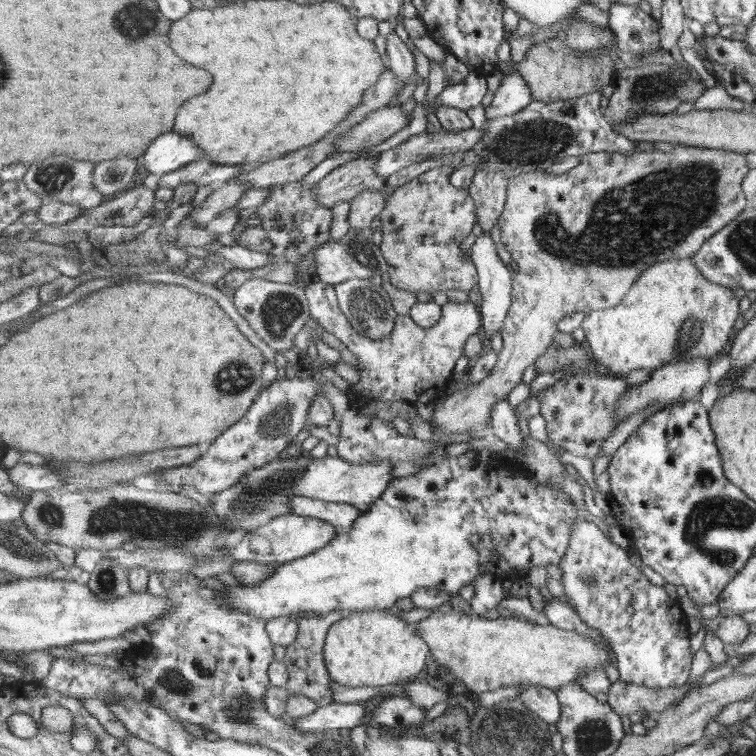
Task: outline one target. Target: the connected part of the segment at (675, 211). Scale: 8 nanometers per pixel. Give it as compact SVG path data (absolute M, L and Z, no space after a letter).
M687 142L687 144L684 145L678 145L673 147L671 151L668 152L662 152L657 150L648 151L648 152L640 152L635 151L635 153L632 154L621 154L621 152L587 152L586 154L580 154L580 162L575 167L569 169L568 171L565 171L563 173L555 173L554 171L550 171L549 169L542 169L535 172L527 172L527 173L521 173L519 176L515 176L510 179L510 183L508 184L508 199L505 205L505 210L503 211L503 214L501 215L501 219L498 222L498 225L501 230L501 242L505 246L506 250L511 254L511 257L516 261L516 264L518 266L517 273L514 274L514 281L513 281L513 294L512 294L512 305L509 309L509 314L507 315L507 320L505 321L505 324L502 328L502 338L503 338L503 348L501 351L498 352L499 359L497 359L497 365L493 367L493 371L491 371L491 375L489 375L486 379L483 379L479 381L479 384L477 383L471 383L467 386L459 386L458 389L449 396L445 396L444 400L441 400L440 398L437 398L433 402L433 424L438 427L438 429L441 431L441 433L445 435L457 434L457 435L468 435L469 437L472 437L476 440L481 440L482 438L485 438L485 436L488 435L488 433L492 432L492 415L493 415L493 408L495 408L495 404L497 402L501 402L501 400L506 400L507 396L511 394L511 390L517 386L517 384L521 384L523 382L523 376L525 376L525 370L531 366L531 364L536 365L538 363L538 360L545 355L545 352L549 350L551 341L556 338L557 333L559 332L557 330L557 327L555 326L556 322L559 322L559 320L563 320L565 316L572 315L575 313L590 313L591 311L598 311L601 309L608 309L614 306L617 306L620 304L620 302L625 298L625 295L628 294L628 292L631 290L631 287L633 286L633 283L640 278L641 273L647 269L647 267L651 267L651 265L661 262L661 261L667 261L667 260L673 260L675 259L686 259L693 257L697 252L701 250L701 247L704 246L705 242L707 240L711 239L712 236L715 236L717 232L720 230L725 229L733 220L737 219L737 215L741 214L741 211L743 211L743 208L739 208L737 204L739 204L739 198L743 198L743 194L741 192L737 192L737 188L739 188L739 184L741 184L741 180L743 180L743 176L747 174L747 160L745 160L745 156L742 153L733 152L733 151L726 151L725 149L710 149L710 148L701 148L693 146L690 142Z

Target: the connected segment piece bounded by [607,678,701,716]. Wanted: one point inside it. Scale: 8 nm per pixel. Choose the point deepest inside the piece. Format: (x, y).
(624, 698)

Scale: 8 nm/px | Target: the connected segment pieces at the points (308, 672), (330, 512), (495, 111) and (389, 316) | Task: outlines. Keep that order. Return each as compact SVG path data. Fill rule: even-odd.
M335 610L331 614L304 616L298 619L300 627L297 640L291 646L286 647L287 653L283 658L290 674L286 685L289 694L303 694L317 702L319 707L333 704L333 694L329 690L331 686L329 682L332 678L324 659L324 648L329 629L343 617L345 617L345 612Z
M289 497L293 512L299 516L311 516L329 522L339 531L349 530L362 516L361 509L347 503L328 502L306 497Z
M518 72L510 73L501 80L493 100L485 108L486 123L502 116L513 116L534 102L532 89Z
M351 278L335 286L335 294L341 312L347 315L347 321L363 335L383 338L395 329L398 314L391 304L391 298L380 287L373 285L370 279Z

